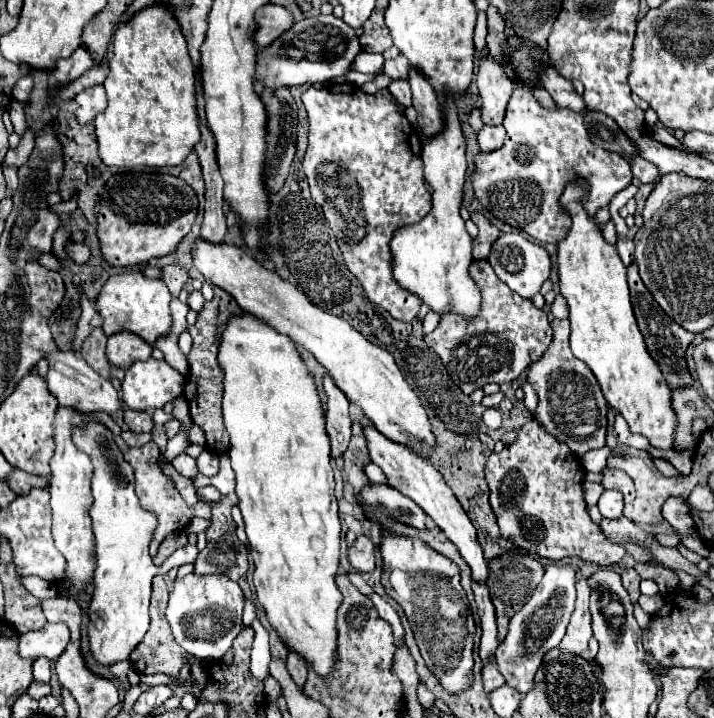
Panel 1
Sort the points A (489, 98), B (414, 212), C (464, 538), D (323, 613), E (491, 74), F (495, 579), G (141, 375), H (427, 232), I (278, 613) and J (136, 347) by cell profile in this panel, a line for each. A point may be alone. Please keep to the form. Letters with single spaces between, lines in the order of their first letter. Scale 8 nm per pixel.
A E
B
C
D I
F
G
H
J

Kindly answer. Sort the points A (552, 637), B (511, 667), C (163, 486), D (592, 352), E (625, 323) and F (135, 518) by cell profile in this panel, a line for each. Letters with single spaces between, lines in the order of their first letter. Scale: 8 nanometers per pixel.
A B
C
D E
F

